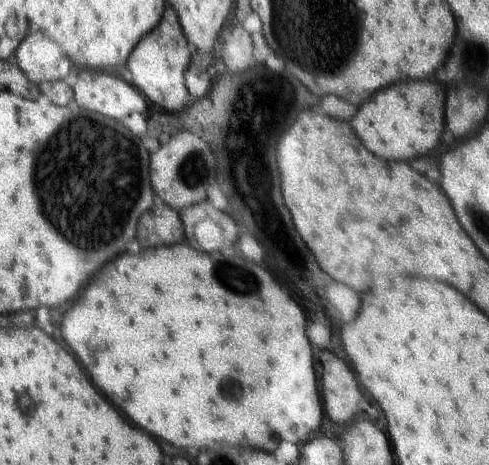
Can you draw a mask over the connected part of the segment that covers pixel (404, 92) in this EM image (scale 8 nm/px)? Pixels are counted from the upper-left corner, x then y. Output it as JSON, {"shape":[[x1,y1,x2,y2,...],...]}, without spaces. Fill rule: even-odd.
{"shape":[[428,80,392,84,368,98,350,124,356,136,372,154,388,160,392,156,398,156,398,160,406,160,416,154,428,154,438,144,445,130,444,100,444,88]]}

